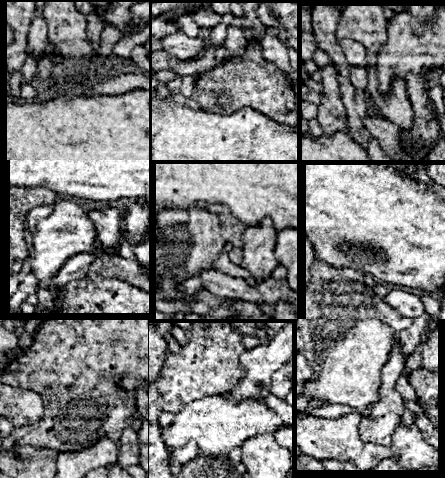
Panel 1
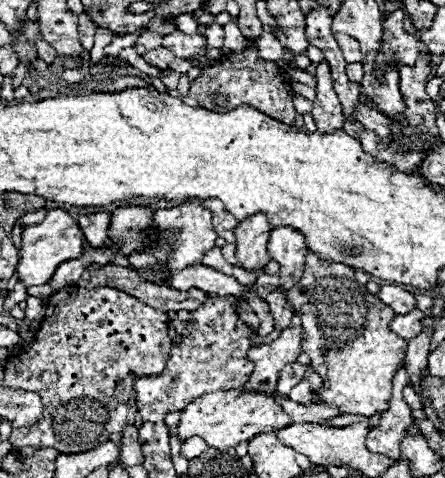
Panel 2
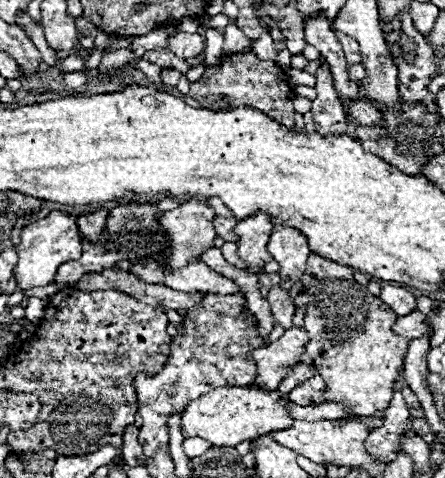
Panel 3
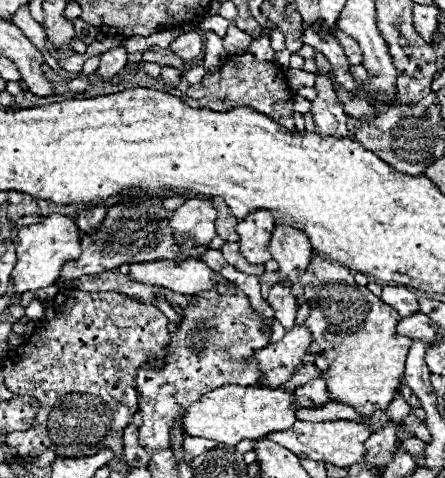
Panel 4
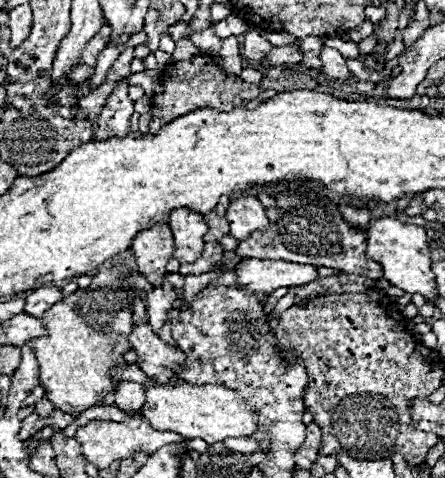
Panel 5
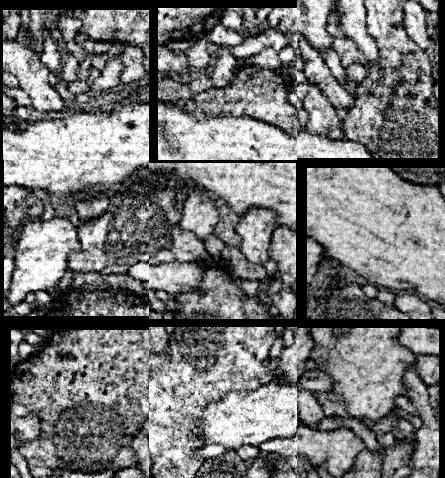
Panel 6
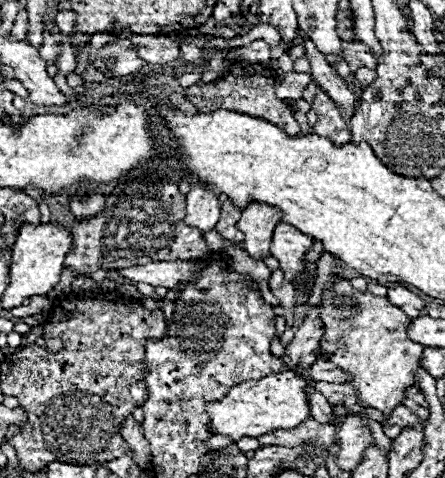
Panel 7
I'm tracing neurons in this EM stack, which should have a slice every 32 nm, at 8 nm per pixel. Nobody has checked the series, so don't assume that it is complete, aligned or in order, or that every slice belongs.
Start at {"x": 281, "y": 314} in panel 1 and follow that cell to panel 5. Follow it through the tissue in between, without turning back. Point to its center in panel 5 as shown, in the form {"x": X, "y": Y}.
{"x": 163, "y": 298}

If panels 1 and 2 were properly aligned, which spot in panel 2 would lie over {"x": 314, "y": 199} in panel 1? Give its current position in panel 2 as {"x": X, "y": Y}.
{"x": 305, "y": 194}

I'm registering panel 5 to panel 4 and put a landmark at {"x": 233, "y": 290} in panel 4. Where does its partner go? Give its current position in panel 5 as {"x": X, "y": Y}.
{"x": 211, "y": 290}

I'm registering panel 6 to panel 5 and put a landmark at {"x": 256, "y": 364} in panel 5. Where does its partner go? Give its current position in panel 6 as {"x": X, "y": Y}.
{"x": 188, "y": 372}

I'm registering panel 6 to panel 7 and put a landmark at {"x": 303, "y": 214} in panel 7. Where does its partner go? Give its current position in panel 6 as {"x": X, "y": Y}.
{"x": 312, "y": 222}

